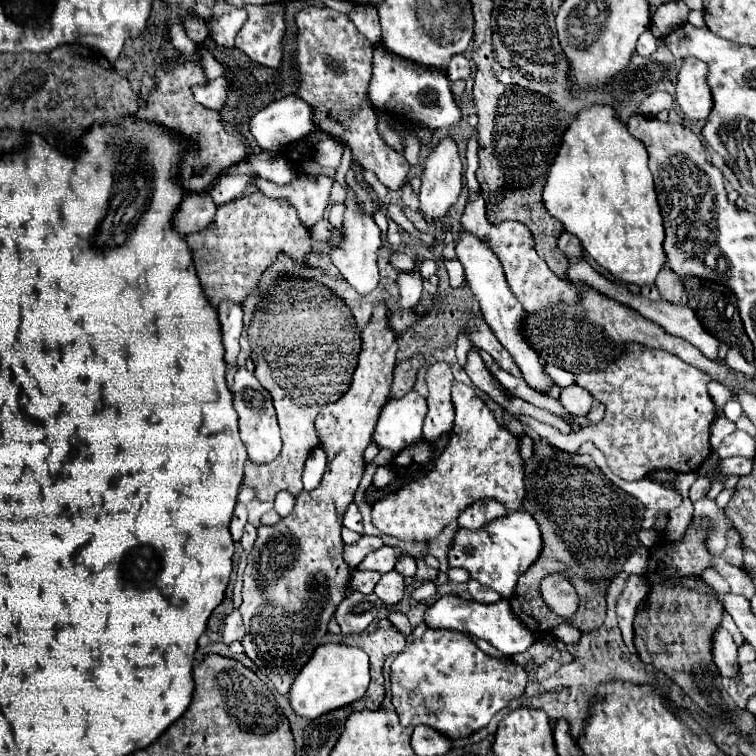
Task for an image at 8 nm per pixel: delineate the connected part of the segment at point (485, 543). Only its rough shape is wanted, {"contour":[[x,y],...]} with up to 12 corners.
{"contour":[[515,510],[459,528],[449,566],[505,600],[541,554],[541,530]]}

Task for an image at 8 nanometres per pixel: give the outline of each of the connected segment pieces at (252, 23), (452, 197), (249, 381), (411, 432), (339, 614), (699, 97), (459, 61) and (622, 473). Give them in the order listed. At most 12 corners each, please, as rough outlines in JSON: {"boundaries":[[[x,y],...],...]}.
{"boundaries":[[[279,4],[249,6],[235,46],[267,68],[281,64]],[[439,140],[421,172],[421,212],[441,220],[461,192],[461,156]],[[239,366],[233,406],[249,460],[267,464],[281,450],[269,392]],[[415,390],[381,408],[373,442],[401,452],[423,440],[427,400]],[[353,592],[335,612],[343,634],[369,628],[381,610],[375,594]],[[687,56],[677,74],[677,104],[691,120],[713,106],[705,62]],[[455,54],[447,68],[451,82],[471,76],[471,62]],[[641,344],[575,374],[623,480],[697,472],[711,376]]]}

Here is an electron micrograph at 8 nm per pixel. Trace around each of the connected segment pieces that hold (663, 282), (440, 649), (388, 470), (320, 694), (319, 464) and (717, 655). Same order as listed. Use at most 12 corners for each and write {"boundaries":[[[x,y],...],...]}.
{"boundaries":[[[665,264],[655,280],[663,300],[685,300],[681,276]],[[427,628],[393,660],[401,726],[451,740],[527,686],[521,664]],[[391,464],[379,466],[373,486],[385,488],[397,474]],[[321,644],[297,674],[291,708],[309,720],[369,686],[361,648]],[[319,446],[303,470],[305,490],[317,488],[325,474],[327,454]],[[725,628],[713,640],[713,660],[723,676],[737,678],[737,644]]]}

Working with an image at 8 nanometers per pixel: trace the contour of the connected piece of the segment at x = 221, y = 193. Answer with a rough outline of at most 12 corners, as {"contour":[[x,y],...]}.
{"contour":[[225,176],[209,186],[213,202],[225,204],[245,192],[251,176]]}

